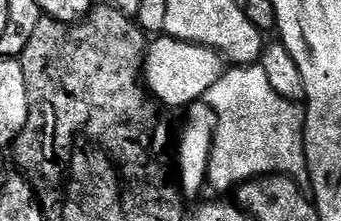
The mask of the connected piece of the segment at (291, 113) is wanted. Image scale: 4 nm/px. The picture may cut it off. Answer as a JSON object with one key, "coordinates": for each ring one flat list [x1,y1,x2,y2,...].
{"coordinates":[[261,63,249,66,231,67,208,90,204,103,214,111,214,145,210,151,210,161,206,171,207,185,218,192,237,189,248,180,257,180,259,176,289,176,303,190,310,188,310,171,306,161,306,113,302,104,288,102,288,98,280,98,276,90,272,90,268,77,264,75]]}

